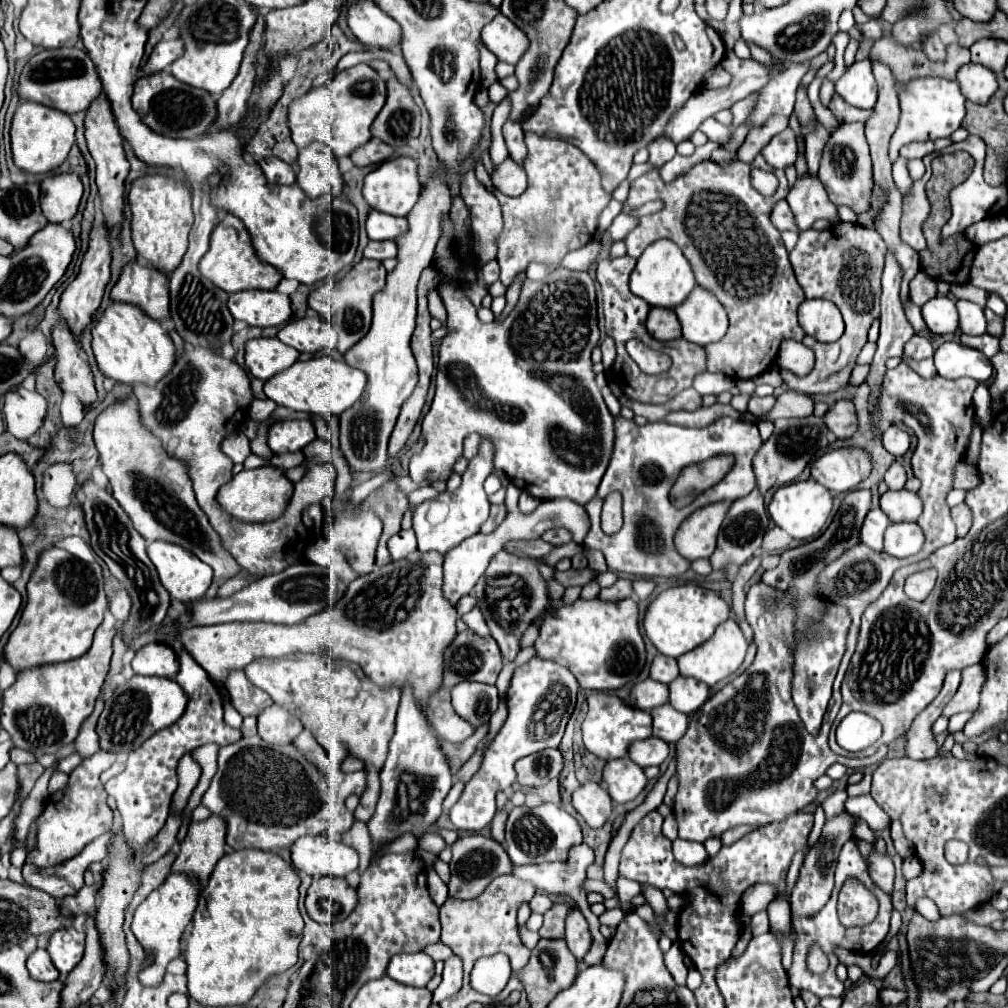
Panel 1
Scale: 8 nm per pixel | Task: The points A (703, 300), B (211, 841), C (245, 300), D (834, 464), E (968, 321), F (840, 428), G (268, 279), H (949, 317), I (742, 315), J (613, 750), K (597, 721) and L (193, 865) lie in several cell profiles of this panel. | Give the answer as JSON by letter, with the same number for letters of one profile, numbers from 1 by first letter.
{"A":1,"B":2,"C":3,"D":4,"E":5,"F":6,"G":7,"H":8,"I":9,"J":10,"K":10,"L":2}

